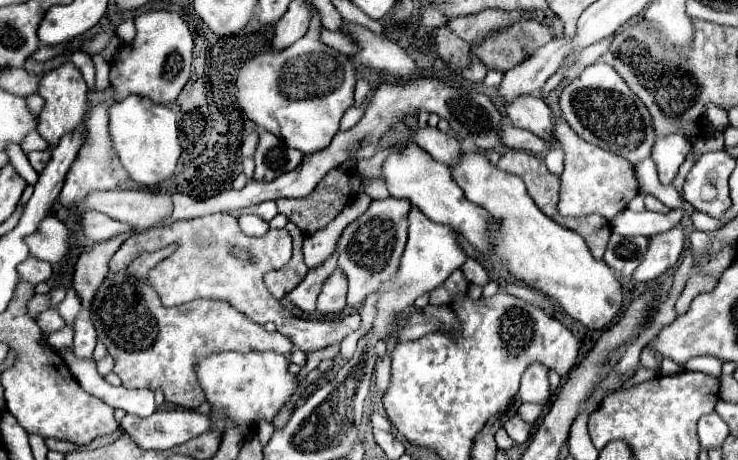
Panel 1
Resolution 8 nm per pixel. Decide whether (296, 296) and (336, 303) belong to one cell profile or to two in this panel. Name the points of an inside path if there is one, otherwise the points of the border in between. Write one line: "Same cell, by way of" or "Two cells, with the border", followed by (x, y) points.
Two cells, with the border (316, 314), (318, 296), (329, 275), (332, 275), (337, 267)

